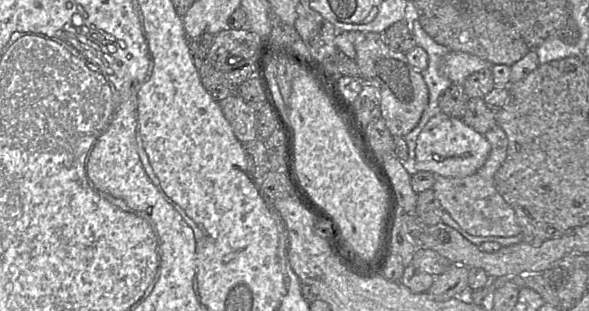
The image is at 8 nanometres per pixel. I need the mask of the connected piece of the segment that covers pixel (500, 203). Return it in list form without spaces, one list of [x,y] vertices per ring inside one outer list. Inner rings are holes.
[[[496,125],[484,134],[491,145],[490,154],[484,165],[474,174],[463,178],[435,175],[431,188],[443,210],[466,232],[473,236],[510,237],[521,235],[513,208],[498,193],[494,177],[507,156],[508,139],[500,126]]]

